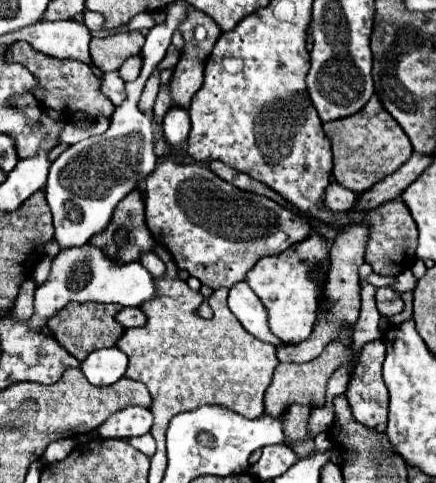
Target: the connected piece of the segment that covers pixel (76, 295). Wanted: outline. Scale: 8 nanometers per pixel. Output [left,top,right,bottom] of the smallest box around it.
[31,245,157,331]

